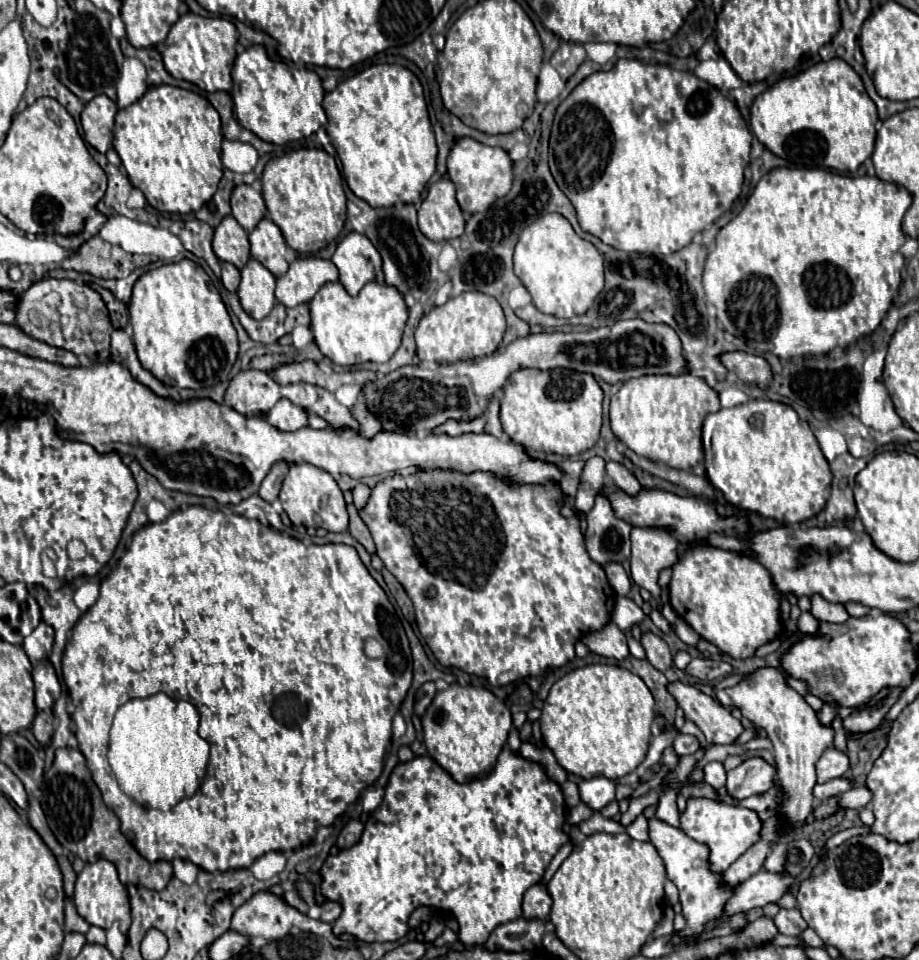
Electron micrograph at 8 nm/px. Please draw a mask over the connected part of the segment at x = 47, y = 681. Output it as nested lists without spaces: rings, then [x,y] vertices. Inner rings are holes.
[[[46,660],[34,668],[34,684],[36,684],[36,708],[52,708],[54,700],[60,696],[60,682],[54,672],[54,666]]]

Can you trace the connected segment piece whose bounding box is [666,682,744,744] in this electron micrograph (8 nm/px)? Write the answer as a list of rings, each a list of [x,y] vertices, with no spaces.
[[[668,682],[666,690],[684,710],[684,716],[702,730],[708,742],[734,744],[738,734],[744,730],[722,704],[706,696],[702,690],[684,682]]]

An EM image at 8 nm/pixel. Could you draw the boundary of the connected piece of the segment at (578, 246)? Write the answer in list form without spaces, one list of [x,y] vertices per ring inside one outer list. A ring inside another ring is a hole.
[[[544,214],[520,234],[514,250],[514,272],[528,288],[534,306],[552,316],[584,314],[604,288],[604,258],[596,246],[580,238],[562,214]]]

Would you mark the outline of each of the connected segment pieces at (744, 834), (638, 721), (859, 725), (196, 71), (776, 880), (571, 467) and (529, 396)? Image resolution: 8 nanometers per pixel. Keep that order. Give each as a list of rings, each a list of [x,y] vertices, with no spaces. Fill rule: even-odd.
[[[688,798],[686,810],[680,812],[680,828],[700,844],[710,848],[710,870],[720,874],[724,872],[738,856],[742,856],[752,844],[760,840],[762,822],[754,810],[718,802],[712,798]]]
[[[590,664],[584,668],[576,668],[564,674],[560,680],[556,680],[554,686],[550,688],[548,698],[544,700],[540,716],[544,744],[554,752],[558,764],[566,772],[580,778],[606,776],[610,780],[626,776],[628,772],[636,770],[636,766],[644,760],[652,738],[650,732],[652,722],[654,722],[654,698],[648,686],[642,682],[642,678],[626,668],[608,664]]]
[[[894,688],[892,694],[886,698],[886,702],[884,702],[880,708],[874,708],[874,710],[860,712],[860,714],[856,714],[856,716],[844,718],[844,720],[842,720],[844,730],[848,730],[848,732],[868,732],[868,730],[874,730],[874,728],[882,722],[884,714],[890,710],[890,706],[898,700],[900,692],[902,692],[902,688]]]
[[[188,12],[180,16],[168,32],[168,38],[164,40],[162,58],[166,70],[178,80],[188,80],[206,92],[232,90],[232,66],[236,58],[236,44],[238,30],[230,20],[204,18]]]
[[[766,870],[756,872],[752,878],[744,880],[732,890],[732,896],[724,904],[720,918],[730,918],[734,914],[742,914],[752,908],[776,902],[788,892],[792,880],[794,878],[788,874],[770,874]]]
[[[567,459],[560,463],[556,463],[562,470],[562,478],[560,480],[560,486],[565,497],[575,497],[579,485],[580,475],[585,466],[585,462],[578,460]]]
[[[516,370],[504,384],[500,422],[510,440],[528,450],[576,456],[592,448],[602,426],[602,390],[592,374],[574,370]]]

